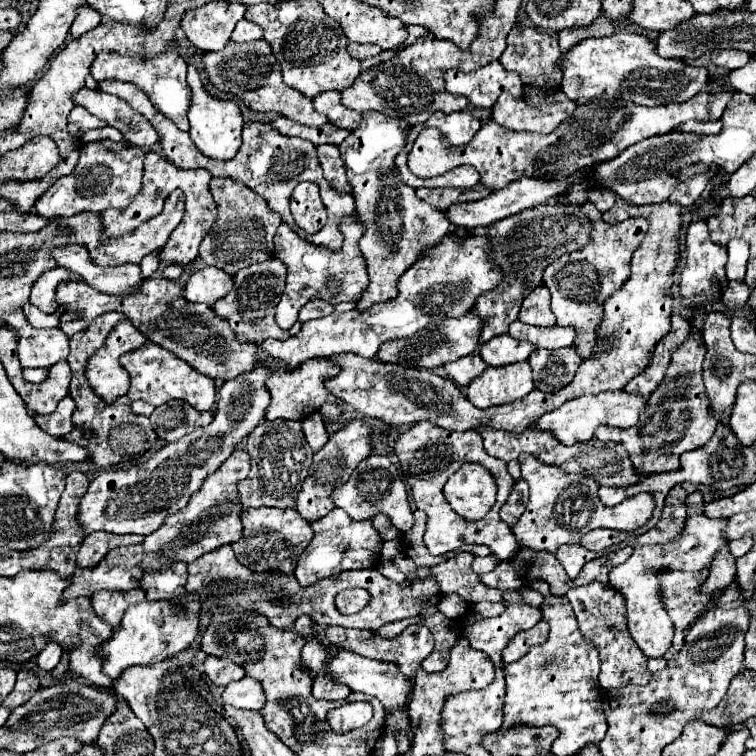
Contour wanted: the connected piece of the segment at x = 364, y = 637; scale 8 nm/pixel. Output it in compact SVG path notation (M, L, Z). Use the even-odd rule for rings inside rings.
M411 625L409 629L405 629L395 639L383 639L379 635L373 635L373 631L359 631L359 629L345 629L345 627L327 627L323 643L343 647L347 651L353 651L353 653L369 657L369 659L377 659L377 661L385 661L385 663L395 663L399 667L399 671L407 679L415 677L419 665L433 651L433 645L435 645L435 641L433 641L431 633L425 629L425 625Z

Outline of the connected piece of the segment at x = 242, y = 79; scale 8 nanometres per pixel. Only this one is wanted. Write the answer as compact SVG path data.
M229 41L221 51L205 53L203 55L203 67L207 71L209 83L215 85L223 95L235 95L243 99L245 107L259 113L277 113L287 119L293 119L301 125L319 127L327 123L327 117L317 113L311 105L311 99L303 97L303 93L293 91L287 87L281 79L281 67L277 59L271 53L271 47L267 41L249 41L249 43L235 43Z

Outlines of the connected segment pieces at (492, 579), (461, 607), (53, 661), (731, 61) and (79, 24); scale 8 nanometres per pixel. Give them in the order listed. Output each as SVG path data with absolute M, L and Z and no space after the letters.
M499 563L495 571L479 575L481 583L485 583L487 587L497 587L497 589L505 590L519 590L523 585L523 579L517 575L515 567L511 563Z
M453 593L453 595L447 595L447 597L441 597L441 601L439 601L439 605L437 605L437 609L439 609L443 615L451 617L451 619L461 617L461 615L467 611L467 607L469 607L469 603L463 601L461 597L455 597L455 593Z
M53 641L43 649L43 653L39 653L37 657L37 665L41 671L53 671L61 659L63 649L59 649L59 645L55 645Z
M723 49L723 51L713 51L711 53L711 61L727 71L739 69L743 65L747 65L747 61L751 59L749 53L745 51L735 51L735 49Z
M83 7L83 9L79 9L77 19L75 19L73 25L71 25L71 35L73 35L73 37L81 37L83 33L91 31L91 29L97 27L99 23L101 23L99 13L97 13L93 7Z

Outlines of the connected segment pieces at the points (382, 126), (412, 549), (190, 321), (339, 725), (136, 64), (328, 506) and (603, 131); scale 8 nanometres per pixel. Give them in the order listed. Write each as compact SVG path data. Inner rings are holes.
M363 111L361 123L339 145L347 177L353 185L355 209L367 227L359 241L361 253L369 269L369 287L357 301L357 309L363 311L375 303L397 297L399 277L423 255L423 249L437 247L449 233L451 221L439 209L421 201L415 189L405 185L395 165L397 153L405 147L407 125L399 119L391 119L379 111Z
M415 511L415 525L413 525L411 533L405 533L401 537L401 549L403 549L403 553L407 553L407 557L411 557L419 567L437 565L439 559L441 559L441 557L433 557L431 553L427 553L427 547L423 543L425 523L427 523L425 513L423 511Z
M147 279L141 285L139 293L131 295L107 295L103 291L97 291L95 287L87 285L85 281L69 281L69 285L59 287L59 305L69 305L71 309L61 317L61 329L67 337L83 331L85 327L91 325L91 321L103 313L117 311L123 313L145 337L163 349L175 353L181 357L187 365L191 365L195 371L211 377L211 379L221 379L229 381L233 377L239 377L243 373L249 373L255 369L255 363L263 363L267 367L275 369L285 369L291 371L283 361L277 361L269 353L265 353L259 345L253 343L241 343L227 321L223 317L217 317L215 311L207 305L197 305L189 303L183 297L183 285L179 281L169 281L169 279ZM73 309L83 309L83 317L71 317Z
M367 701L343 703L328 713L327 720L335 733L347 733L363 727L373 717L373 709Z
M167 49L155 57L151 57L151 55L149 57L139 57L139 55L127 57L127 55L115 53L115 51L101 51L91 65L91 75L95 77L95 81L117 79L117 81L129 81L129 83L137 85L139 89L143 89L149 95L155 109L159 109L165 117L169 117L181 131L189 131L187 111L189 111L189 103L191 103L191 91L185 81L187 63L175 51Z
M351 421L347 423L343 429L339 429L327 443L323 449L319 449L313 455L313 461L309 465L309 477L303 481L303 489L299 491L295 503L297 503L297 511L303 519L307 521L317 521L319 517L325 517L327 513L331 513L335 509L333 501L329 501L329 495L333 489L337 489L339 485L343 485L351 473L355 471L355 467L359 465L359 461L367 459L373 451L371 445L371 435L373 429L371 425L363 423L363 421Z
M697 93L691 101L685 101L683 105L659 105L659 107L639 107L631 101L615 99L615 101L589 101L585 105L579 105L555 133L539 135L539 133L515 133L509 129L503 129L495 121L483 123L479 133L461 147L449 145L445 135L435 129L427 127L419 133L411 153L409 153L409 169L419 177L429 178L442 175L456 167L456 165L473 165L483 185L489 189L503 189L507 183L523 177L569 177L581 167L595 165L601 161L609 161L617 157L623 149L629 145L635 145L647 137L653 135L665 135L671 133L675 127L683 125L689 119L699 121L715 121L723 115L723 109L727 101L731 99L731 93Z

